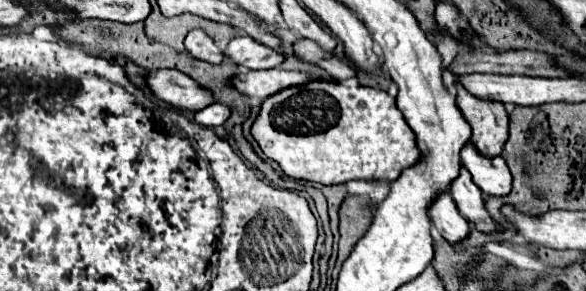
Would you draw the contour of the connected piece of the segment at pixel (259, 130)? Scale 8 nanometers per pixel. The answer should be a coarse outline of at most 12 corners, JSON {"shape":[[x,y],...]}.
{"shape":[[311,81],[251,133],[289,177],[395,181],[421,159],[395,97]]}

